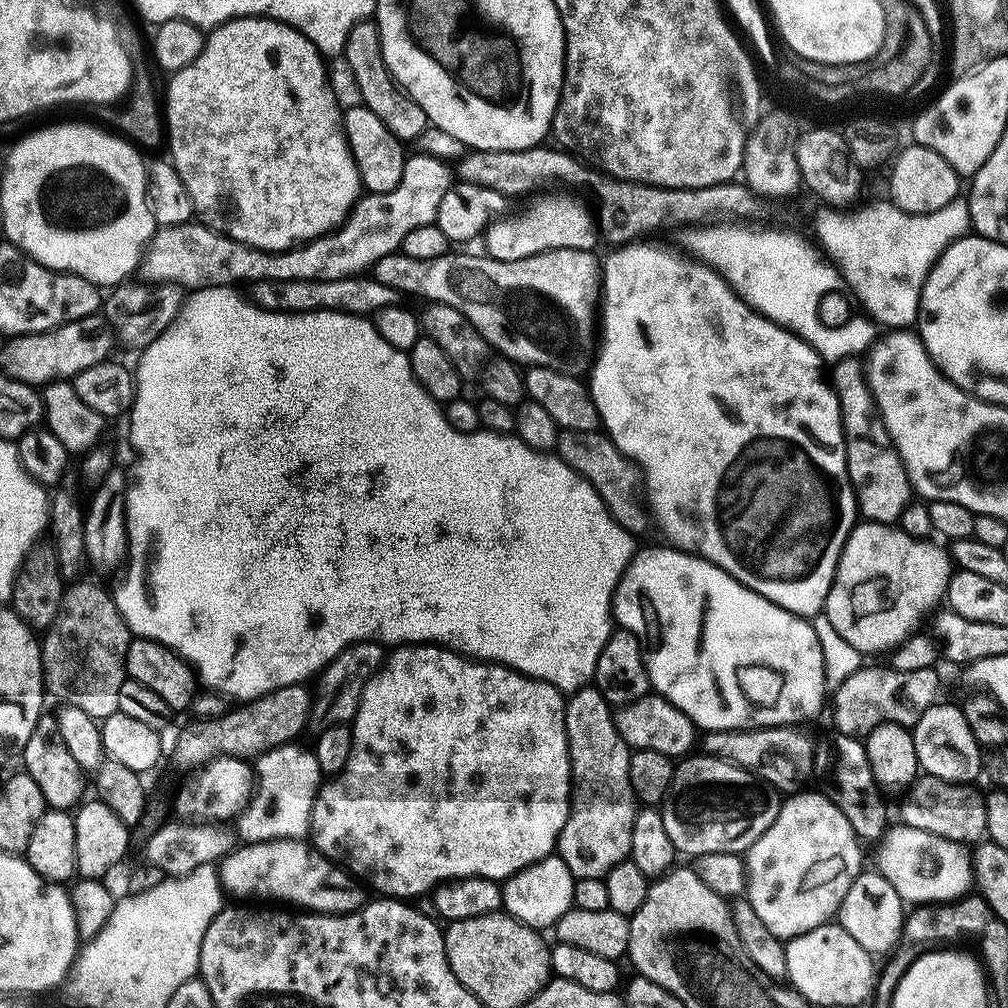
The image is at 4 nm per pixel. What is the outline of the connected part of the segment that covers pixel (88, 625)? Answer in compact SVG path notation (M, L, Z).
M77 579L65 587L54 622L43 633L40 662L44 683L51 695L53 692L64 704L78 706L78 710L86 710L93 720L103 722L106 717L118 712L118 689L126 679L126 650L134 637L118 610L113 593L84 579Z

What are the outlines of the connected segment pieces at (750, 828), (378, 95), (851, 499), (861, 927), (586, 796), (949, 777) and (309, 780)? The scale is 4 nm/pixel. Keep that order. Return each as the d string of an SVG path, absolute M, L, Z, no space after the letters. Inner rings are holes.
M692 754L675 765L672 785L662 805L662 811L670 842L677 853L684 855L685 852L685 857L691 858L715 852L747 853L755 840L774 822L774 818L780 813L781 803L777 789L765 784L753 772L748 772L737 764L729 764L726 760L719 760L716 756Z
M371 19L359 20L349 30L348 37L344 43L342 58L354 70L354 79L358 81L360 91L360 102L382 120L394 136L401 142L412 140L429 131L428 115L408 97L407 92L397 84L392 76L392 71L386 66L386 58L382 54L382 42L380 41L380 27Z
M636 246L634 248L620 248L612 250L608 257L602 260L602 286L604 289L604 307L606 312L602 314L602 332L604 328L604 345L600 348L600 357L595 357L594 363L590 368L590 391L592 400L596 403L596 409L600 415L600 423L606 429L606 435L609 436L616 444L616 449L624 456L632 461L633 465L642 473L642 484L648 487L648 504L652 507L651 515L654 517L654 524L664 531L664 536L669 545L673 548L679 548L682 552L691 552L694 556L701 556L703 560L709 560L714 566L718 566L726 574L730 574L742 586L746 586L750 590L754 590L762 598L766 598L770 602L774 602L778 607L785 608L788 612L794 613L796 616L811 618L821 611L824 607L824 599L828 597L828 591L832 585L832 579L836 573L836 567L840 561L842 550L846 546L849 534L858 523L858 507L856 504L856 492L852 489L852 480L848 476L848 459L846 458L846 450L844 449L844 427L840 421L840 407L838 406L838 398L836 392L832 389L831 383L826 379L826 372L822 367L820 355L814 351L806 341L795 336L788 329L780 327L779 324L766 317L760 315L759 312L752 311L725 282L722 277L709 268L707 265L695 262L693 259L682 260L678 256L674 256L670 252L664 252L658 248L646 248L644 246Z
M861 870L850 882L850 890L846 890L846 898L842 898L840 911L838 913L838 923L862 950L879 954L879 952L888 952L896 943L901 943L904 930L904 917L906 915L906 902L886 882L886 878L881 872L875 870Z
M585 686L567 697L564 705L564 729L568 739L568 762L570 765L570 803L560 837L556 839L555 851L566 862L570 874L576 880L603 878L614 866L632 855L630 836L634 830L634 818L638 801L630 786L630 749L618 734L610 705L603 692L595 686Z
M937 702L918 718L915 728L911 729L916 757L920 772L946 780L950 784L968 784L980 772L980 752L982 745L976 739L967 720L963 707Z
M281 746L267 757L267 759L269 758L268 769L265 770L264 776L268 779L269 790L273 792L272 804L276 809L273 812L268 812L266 801L260 799L260 796L253 799L238 820L238 825L240 824L238 832L241 837L245 836L243 838L245 841L259 842L277 838L300 838L309 831L310 804L308 799L313 795L317 785L321 783L322 773L315 755L300 754L291 748L290 746ZM283 804L288 808L293 808L293 812L283 812L280 809Z

